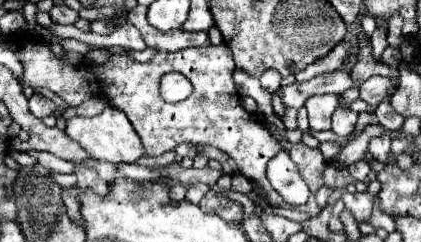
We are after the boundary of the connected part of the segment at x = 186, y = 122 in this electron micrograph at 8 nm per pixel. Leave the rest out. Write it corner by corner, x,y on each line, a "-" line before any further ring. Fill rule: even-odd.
28,37
24,41
18,41
18,59
24,67
24,77
20,79
22,87
50,89
56,95
60,95
70,107
76,107
76,105
88,101
88,97
98,95
98,89
100,89
106,95
106,99
110,101
110,105
114,105
126,113
126,117
130,119
132,127
140,135
144,149
150,157
158,157
158,155
174,149
180,143
212,145
212,147
218,147
224,153
228,153
236,161
236,165
244,177
260,183
266,189
270,205
298,209
310,217
321,212
321,208
314,201
314,195
324,185
322,173
328,167
324,155
320,149
306,147
303,142
294,144
290,141
286,141
286,143
278,141
268,131
268,127
264,127
258,121
258,117
254,113
248,113
242,107
240,95
232,81
232,73
234,73
236,65
232,59
232,51
228,51
228,47
224,43
208,45
208,47
190,47
190,49
176,51
176,53
158,51
146,63
138,63
130,55
112,55
108,61
88,67
88,63
82,63
82,65
64,63
64,57
54,55
48,43
-
170,71
182,73
192,83
194,91
186,101
180,101
180,103
162,101
162,97
158,93
158,83
160,83
160,77
-
280,151
288,151
288,157
296,163
302,173
302,179
310,187
310,199
306,205
300,205
300,207
288,205
272,189
272,185
266,179
266,165

